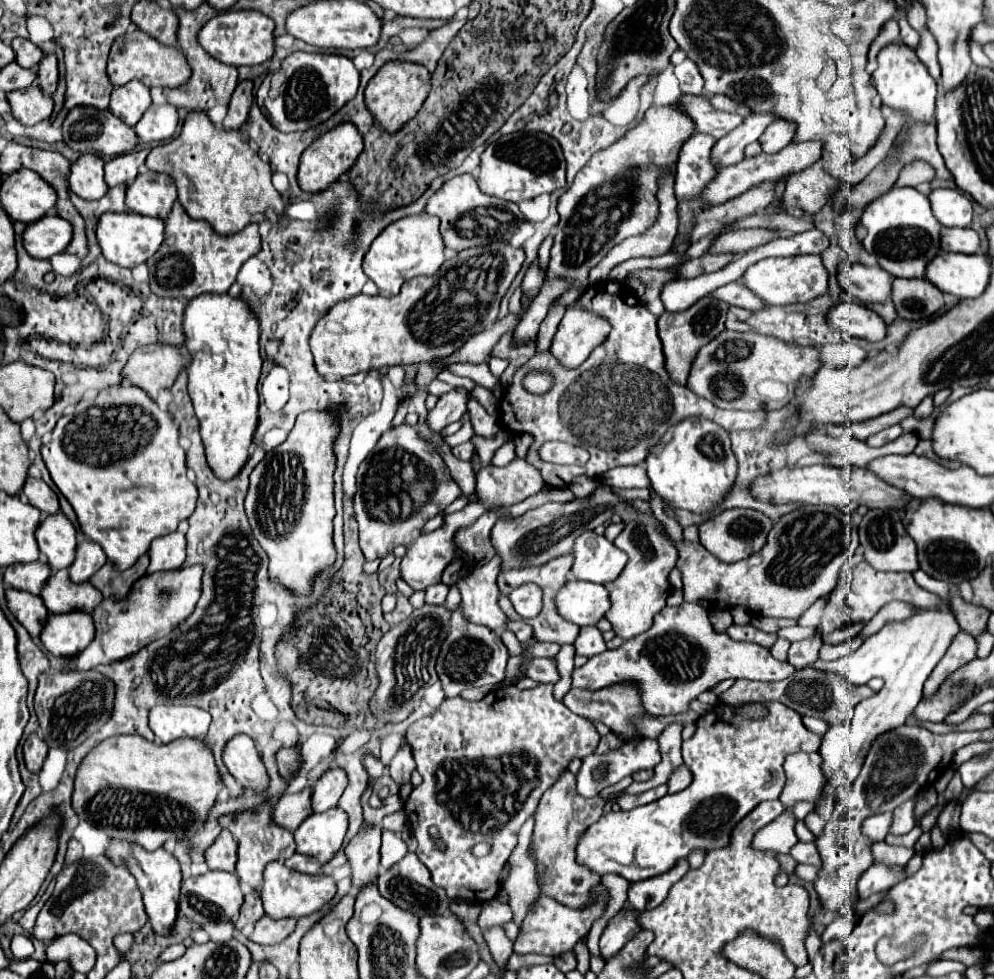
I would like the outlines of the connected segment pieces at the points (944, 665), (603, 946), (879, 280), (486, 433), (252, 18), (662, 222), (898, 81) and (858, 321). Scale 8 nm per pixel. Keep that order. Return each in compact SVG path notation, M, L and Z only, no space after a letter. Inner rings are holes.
M960 631L956 635L956 639L952 641L952 645L948 647L948 651L944 653L944 657L940 659L940 663L934 667L934 671L928 677L928 683L924 683L924 695L932 695L932 691L936 689L936 685L940 685L940 679L944 675L950 675L952 671L956 671L956 667L962 667L964 663L972 661L976 657L976 641L972 635L968 635L966 631Z
M622 907L622 911L610 919L600 935L600 951L604 959L614 957L638 931L642 931L642 925L638 923L640 913L642 911L634 907Z
M842 263L838 281L844 289L848 289L862 303L884 303L892 297L892 275L880 267L868 267L860 263ZM846 277L850 285L846 287Z
M472 395L468 399L467 411L470 414L476 435L480 435L484 439L494 439L496 437L496 433L500 431L500 419L498 419L497 414L489 415Z
M220 11L214 15L200 31L198 31L198 43L204 47L206 53L210 53L214 59L228 63L228 65L260 65L274 53L274 21L266 17L260 11Z
M666 169L666 171L660 175L660 179L658 179L658 195L656 195L656 197L658 197L658 201L660 201L660 217L658 217L658 223L654 225L654 229L648 231L648 235L628 237L628 239L624 239L624 243L618 243L618 245L602 259L602 263L596 265L596 267L590 271L590 285L600 283L600 281L606 281L610 269L616 267L618 263L630 259L630 257L640 257L640 255L652 257L652 255L662 255L662 253L668 253L668 251L670 251L670 245L672 245L672 241L674 241L674 237L676 237L676 233L678 233L678 225L680 225L678 213L676 213L676 209L678 209L676 205L678 205L678 203L676 203L676 199L674 199L674 177L676 177L676 173L672 173L672 171Z
M898 43L886 45L878 53L878 69L874 71L872 77L876 81L876 91L886 107L902 113L904 119L916 119L922 123L928 123L934 119L938 85L936 85L936 79L928 73L926 65L916 57L914 49Z
M840 303L828 313L828 321L850 337L858 337L870 343L882 341L888 333L886 321L868 307L858 303Z

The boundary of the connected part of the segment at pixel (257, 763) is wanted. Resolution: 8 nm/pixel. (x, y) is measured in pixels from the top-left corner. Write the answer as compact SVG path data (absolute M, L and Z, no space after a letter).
M240 735L228 741L224 749L224 763L244 789L252 789L254 793L266 793L268 771L254 747L254 741L248 735Z

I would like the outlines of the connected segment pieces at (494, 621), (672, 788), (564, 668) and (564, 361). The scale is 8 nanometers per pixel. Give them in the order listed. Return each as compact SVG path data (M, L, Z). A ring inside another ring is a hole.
M500 559L474 567L464 577L456 581L462 593L462 609L464 617L472 623L488 625L496 629L496 625L506 623L506 615L498 607L498 585L496 577L500 573Z
M682 765L680 769L676 769L668 781L668 793L678 793L682 789L686 789L692 783L692 775L690 771Z
M564 645L560 649L560 653L556 655L556 661L558 661L558 671L562 677L570 677L572 669L574 669L574 645Z
M572 303L568 305L564 319L560 321L550 351L564 369L576 369L588 359L596 343L600 343L600 339L604 339L608 331L608 321Z

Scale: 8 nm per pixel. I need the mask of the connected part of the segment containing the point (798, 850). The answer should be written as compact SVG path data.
M796 843L792 849L790 849L790 855L798 861L798 863L808 863L808 865L814 865L814 867L822 867L822 861L820 861L820 853L818 853L818 847L814 843Z

